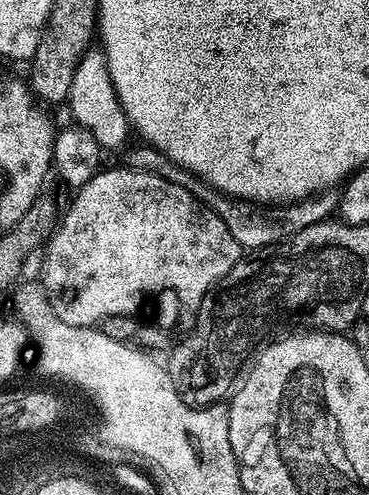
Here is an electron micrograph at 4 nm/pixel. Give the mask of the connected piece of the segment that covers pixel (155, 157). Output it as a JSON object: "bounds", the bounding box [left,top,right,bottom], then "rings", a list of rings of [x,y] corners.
{"bounds":[121,144,337,250],"rings":[[[147,144],[140,146],[129,145],[123,149],[121,165],[125,168],[134,169],[142,173],[154,173],[174,185],[184,186],[193,196],[202,201],[208,208],[212,209],[221,218],[232,238],[241,245],[244,250],[257,250],[266,248],[270,244],[282,243],[290,239],[300,230],[307,229],[308,226],[316,225],[322,220],[329,219],[337,211],[337,203],[326,202],[325,197],[310,197],[298,200],[296,203],[288,205],[257,206],[253,201],[238,200],[230,197],[217,189],[210,187],[198,176],[187,172],[178,164],[173,164],[165,154]]]}

